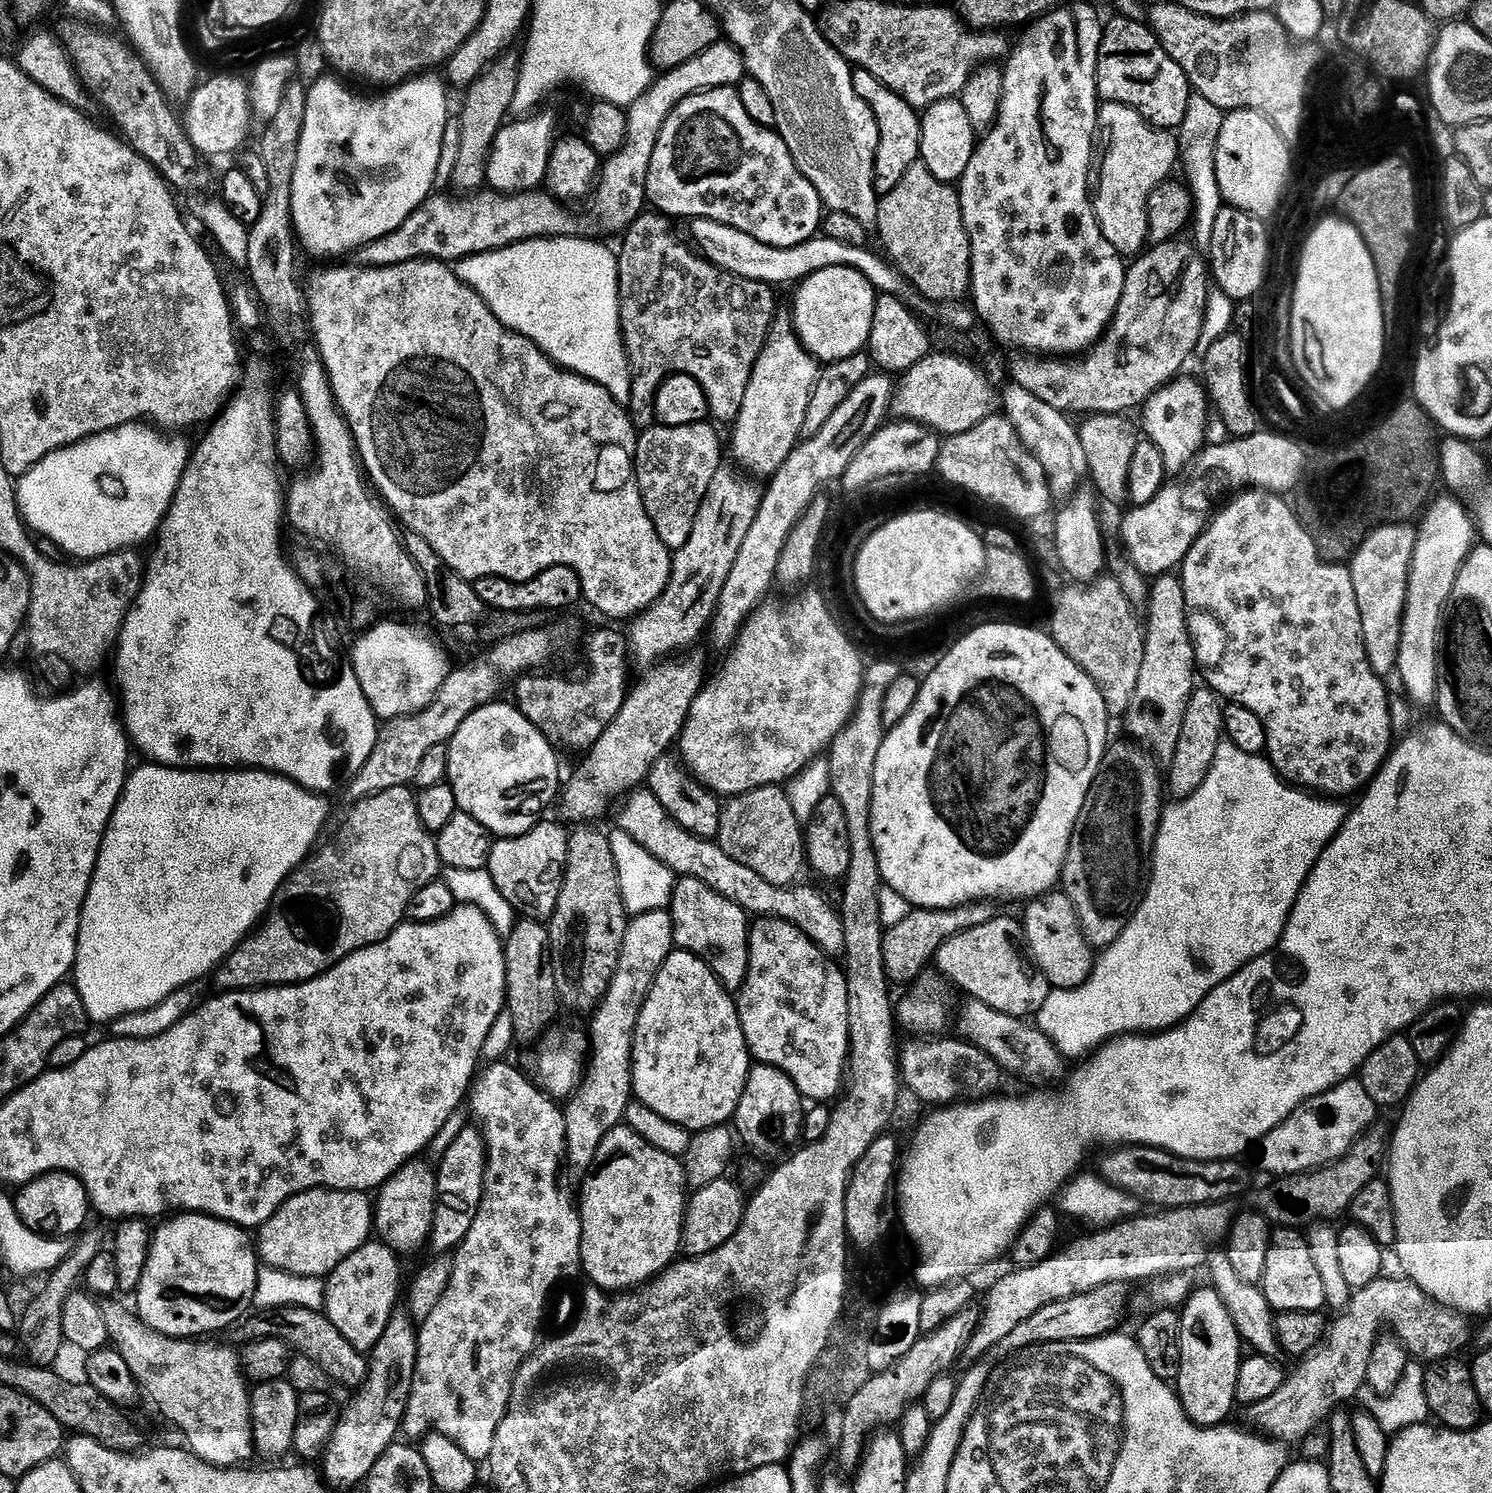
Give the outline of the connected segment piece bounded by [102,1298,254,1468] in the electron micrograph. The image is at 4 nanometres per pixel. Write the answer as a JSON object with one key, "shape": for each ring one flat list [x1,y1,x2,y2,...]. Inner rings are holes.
{"shape":[[108,1298,102,1304,108,1327,108,1338,111,1347,115,1348,116,1353,126,1362,126,1366,130,1366,130,1374,134,1374,143,1395,149,1396,148,1400,158,1406,160,1416,168,1419,172,1426,179,1430,187,1447,207,1464,213,1464,219,1468,243,1465,244,1459,248,1455,250,1457,253,1455,254,1445,250,1421,250,1388,241,1369,237,1349,155,1332,129,1305,128,1309,126,1305,119,1304,118,1301,119,1299,116,1298]]}

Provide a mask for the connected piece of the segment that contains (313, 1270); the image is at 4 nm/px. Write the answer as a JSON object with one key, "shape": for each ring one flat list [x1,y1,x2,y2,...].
{"shape":[[309,1188,306,1192,299,1192,296,1196,291,1196,275,1214,265,1223,260,1225,258,1229,258,1256,267,1267,276,1268,278,1271,286,1273,286,1275,308,1276,327,1278,331,1276,332,1271,347,1258,350,1254,354,1254,354,1250,358,1250,364,1244,369,1243,370,1237,374,1232,374,1204,371,1199,363,1192,343,1192,342,1190,334,1190,333,1188]]}

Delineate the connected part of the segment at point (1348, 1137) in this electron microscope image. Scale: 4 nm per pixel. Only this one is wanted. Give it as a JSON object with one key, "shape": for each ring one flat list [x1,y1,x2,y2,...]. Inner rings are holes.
{"shape":[[1359,1079,1343,1080,1337,1088,1304,1101,1277,1128,1266,1133,1258,1145,1260,1164,1276,1178,1323,1168,1348,1152,1357,1137,1373,1123,1376,1112,1378,1106,1366,1094]]}

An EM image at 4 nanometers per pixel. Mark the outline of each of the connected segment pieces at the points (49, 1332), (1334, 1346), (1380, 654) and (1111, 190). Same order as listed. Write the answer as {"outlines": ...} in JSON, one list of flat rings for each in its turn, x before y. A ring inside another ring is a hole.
{"outlines":[[[85,1231,75,1241,70,1255,57,1268,53,1268,51,1272,47,1273,48,1285,29,1302,28,1313,25,1316,23,1313,19,1317,18,1337,20,1336,20,1344,24,1347,25,1354,28,1355,25,1356,27,1363,34,1364,37,1368,52,1368,55,1365,55,1360,60,1356,60,1351,66,1348,64,1331,62,1330,62,1314,66,1306,66,1298,83,1281,84,1271,105,1247,102,1233,87,1232]],[[1381,1278,1370,1282,1370,1286,1353,1291,1352,1300,1346,1311,1337,1315,1340,1317,1336,1321,1334,1319,1331,1321,1328,1331,1324,1333,1322,1343,1297,1363,1298,1368,1285,1377,1283,1386,1279,1387,1270,1398,1249,1407,1250,1420,1258,1427,1255,1429,1279,1443,1290,1444,1304,1439,1314,1426,1329,1419,1337,1406,1347,1405,1347,1400,1354,1399,1359,1394,1360,1387,1362,1389,1365,1387,1368,1379,1368,1362,1372,1358,1372,1346,1378,1338,1376,1330,1380,1326,1380,1320,1389,1320,1392,1323,1396,1339,1417,1361,1442,1360,1455,1353,1452,1351,1456,1348,1456,1339,1464,1332,1465,1317,1461,1313,1453,1312,1451,1308,1442,1307,1436,1300,1431,1300,1413,1280,1399,1279]],[[1395,522,1372,528,1359,541,1360,549,1350,563,1354,594,1358,594,1358,614,1362,614,1366,654,1370,666,1381,678,1388,678,1391,672,1393,675,1397,671,1404,607,1408,601,1408,575,1416,549,1417,529,1410,525,1408,522]],[[1101,103,1096,118,1098,129,1098,172,1100,168,1100,185,1094,188,1094,207,1096,220,1104,237,1114,246,1114,250,1124,258,1135,258,1145,251,1148,244,1148,203,1150,194,1173,175,1172,167,1180,160,1180,142,1171,131,1153,128,1142,114,1124,104]]]}

